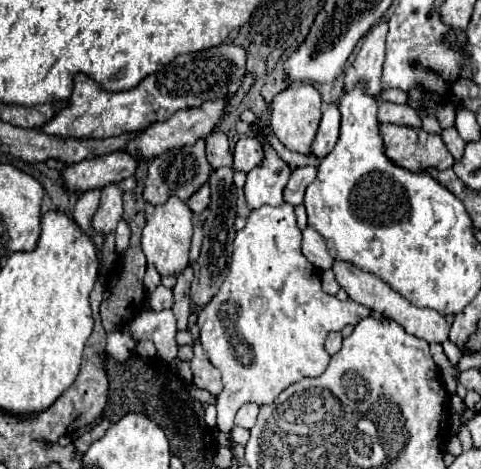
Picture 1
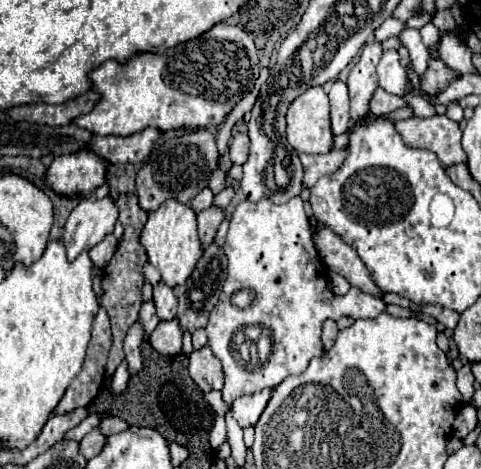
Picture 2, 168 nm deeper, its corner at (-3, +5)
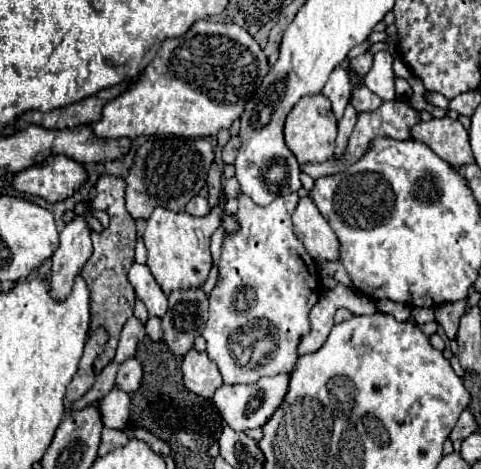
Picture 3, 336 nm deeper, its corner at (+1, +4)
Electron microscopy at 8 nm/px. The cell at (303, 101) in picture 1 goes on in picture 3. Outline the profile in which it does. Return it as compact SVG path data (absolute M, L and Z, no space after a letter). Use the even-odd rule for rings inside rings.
M324 95L302 97L294 105L294 109L288 113L288 119L284 125L286 145L296 155L300 165L328 161L334 155L334 147L336 147L336 127L338 127L338 121L332 113L332 105L330 105L328 97L324 97Z

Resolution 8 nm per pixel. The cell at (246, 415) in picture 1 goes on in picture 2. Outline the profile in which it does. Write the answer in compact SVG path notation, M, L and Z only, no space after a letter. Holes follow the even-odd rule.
M266 388L262 392L256 392L256 394L250 394L250 396L240 396L234 400L234 408L232 408L232 414L236 418L236 422L246 428L246 426L254 426L260 418L260 412L264 410L264 404L270 400L270 394L272 390Z

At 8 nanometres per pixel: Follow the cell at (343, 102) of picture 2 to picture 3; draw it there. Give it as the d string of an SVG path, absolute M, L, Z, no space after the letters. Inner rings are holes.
M336 67L330 73L330 79L324 85L322 95L326 95L332 101L332 111L336 115L336 119L340 119L344 115L344 109L346 109L350 95L352 95L352 81L350 81L350 75L344 67Z

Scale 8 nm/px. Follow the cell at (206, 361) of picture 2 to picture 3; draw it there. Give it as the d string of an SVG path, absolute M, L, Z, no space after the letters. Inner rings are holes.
M190 349L182 359L182 377L188 391L206 399L222 385L222 375L216 363L212 363L206 353L198 353L196 349Z

